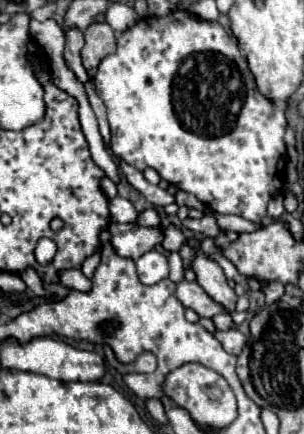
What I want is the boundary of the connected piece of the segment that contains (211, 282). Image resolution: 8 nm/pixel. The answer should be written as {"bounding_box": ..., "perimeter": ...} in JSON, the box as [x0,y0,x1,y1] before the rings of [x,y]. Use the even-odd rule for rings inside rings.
{"bounding_box":[191,250,237,312],"perimeter":[[[201,250],[197,252],[197,256],[195,256],[195,260],[191,264],[193,264],[193,270],[197,274],[197,282],[201,284],[201,288],[215,302],[219,302],[225,308],[225,312],[235,312],[237,294],[233,292],[233,288],[229,288],[227,278],[225,278],[223,270],[219,268],[219,264],[209,260]]]}

